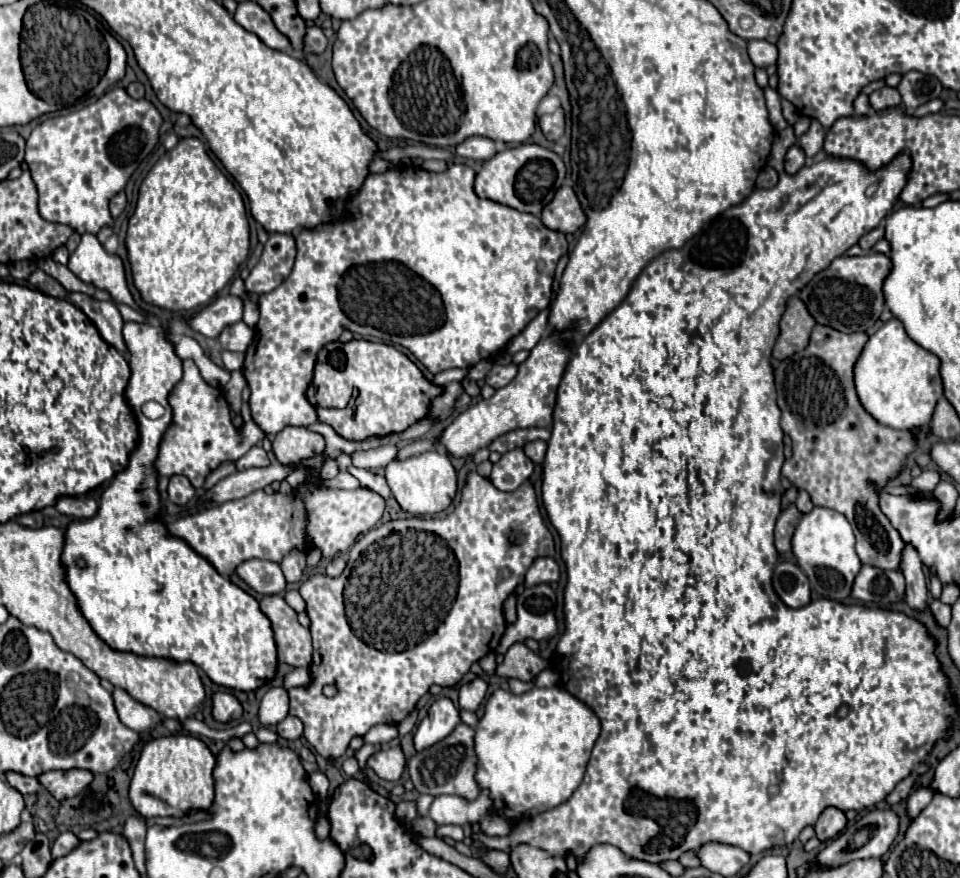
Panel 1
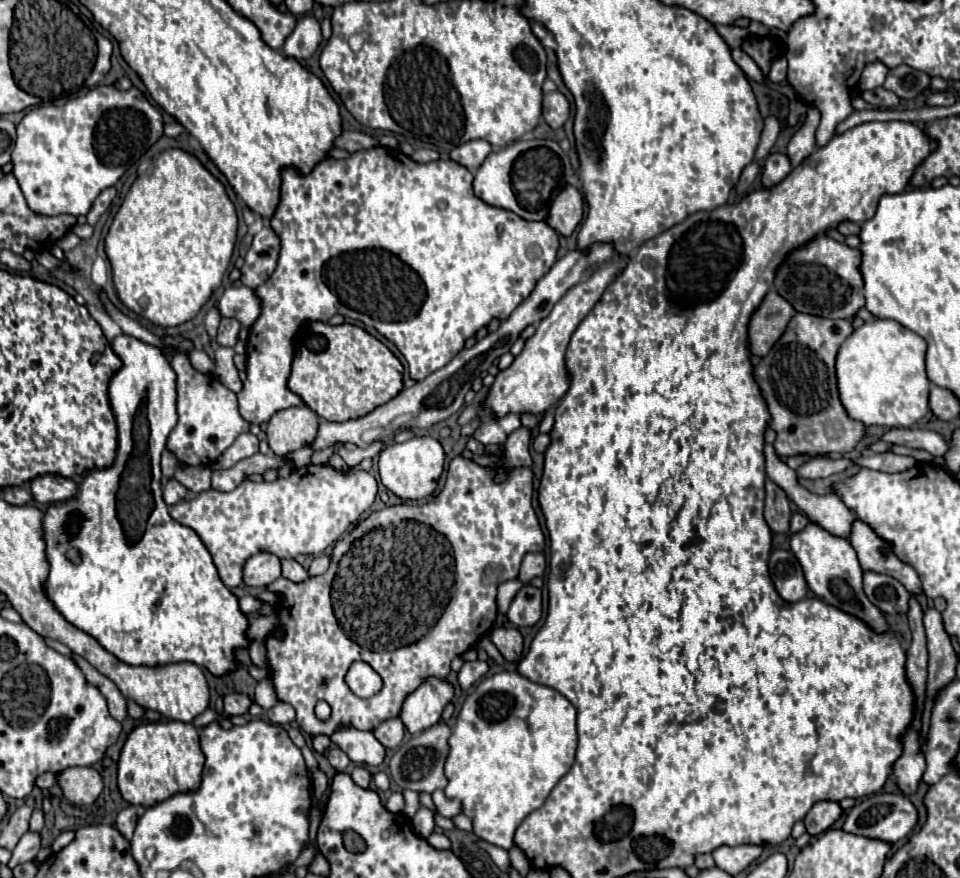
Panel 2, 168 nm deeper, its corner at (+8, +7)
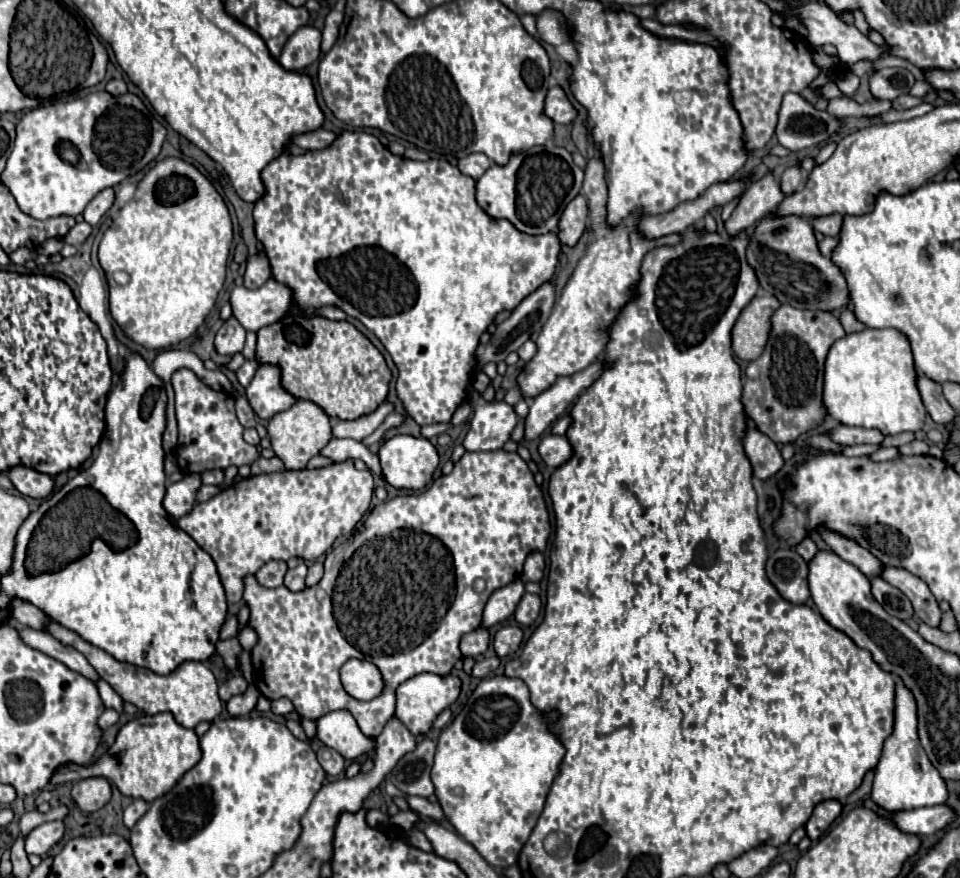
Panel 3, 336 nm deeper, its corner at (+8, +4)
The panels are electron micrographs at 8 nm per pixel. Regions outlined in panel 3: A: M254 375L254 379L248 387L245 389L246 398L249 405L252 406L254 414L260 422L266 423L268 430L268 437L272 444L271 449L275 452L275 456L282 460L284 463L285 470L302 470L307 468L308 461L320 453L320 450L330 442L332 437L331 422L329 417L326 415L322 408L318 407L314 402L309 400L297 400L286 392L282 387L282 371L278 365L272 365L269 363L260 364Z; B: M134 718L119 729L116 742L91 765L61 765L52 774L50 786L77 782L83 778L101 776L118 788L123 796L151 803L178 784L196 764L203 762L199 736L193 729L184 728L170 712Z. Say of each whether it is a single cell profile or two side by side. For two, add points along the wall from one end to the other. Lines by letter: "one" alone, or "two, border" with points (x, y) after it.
A: two, border (297, 400), (289, 408), (278, 411), (265, 422)
B: one

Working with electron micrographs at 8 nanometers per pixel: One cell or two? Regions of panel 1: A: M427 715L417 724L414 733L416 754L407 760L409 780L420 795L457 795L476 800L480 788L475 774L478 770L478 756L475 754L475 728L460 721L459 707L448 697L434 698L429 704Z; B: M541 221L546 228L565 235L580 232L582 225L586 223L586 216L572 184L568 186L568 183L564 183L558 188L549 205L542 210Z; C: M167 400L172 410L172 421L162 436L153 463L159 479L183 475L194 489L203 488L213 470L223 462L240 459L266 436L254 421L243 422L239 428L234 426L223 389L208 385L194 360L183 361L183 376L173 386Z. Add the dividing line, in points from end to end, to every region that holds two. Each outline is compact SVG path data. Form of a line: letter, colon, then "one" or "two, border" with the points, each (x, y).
A: two, border (460, 721), (443, 738), (428, 747), (416, 751)
B: one
C: one

